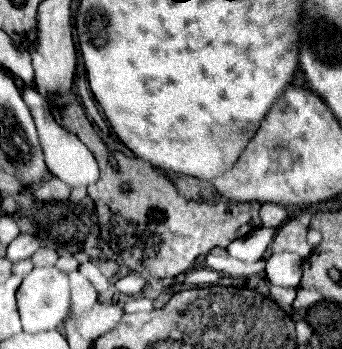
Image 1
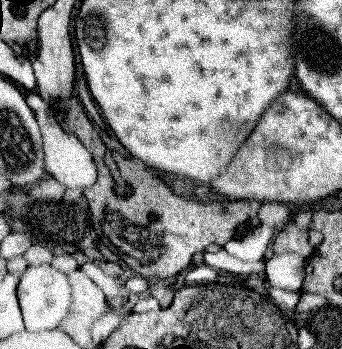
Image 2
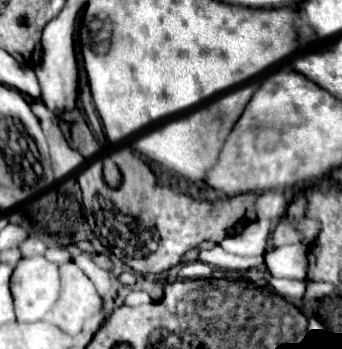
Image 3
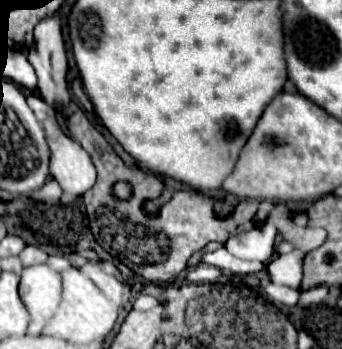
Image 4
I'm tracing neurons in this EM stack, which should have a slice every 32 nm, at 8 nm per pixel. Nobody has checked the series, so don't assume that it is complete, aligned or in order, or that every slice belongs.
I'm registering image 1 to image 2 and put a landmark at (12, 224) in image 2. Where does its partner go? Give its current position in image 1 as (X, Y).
(21, 227)

